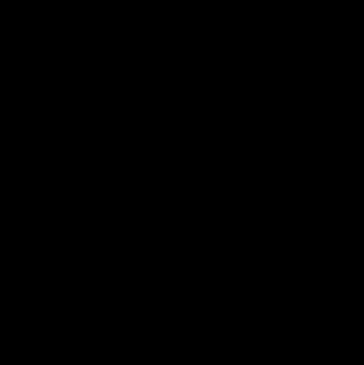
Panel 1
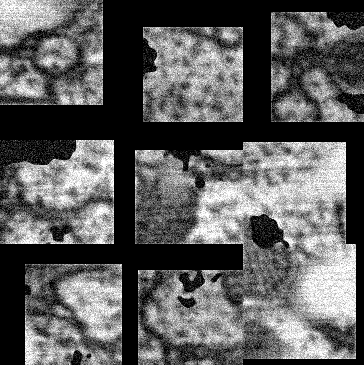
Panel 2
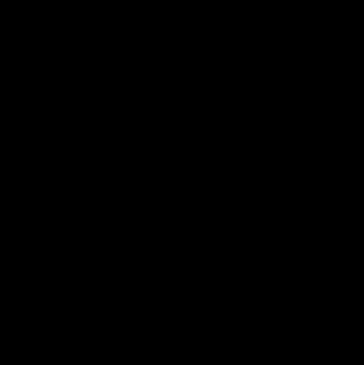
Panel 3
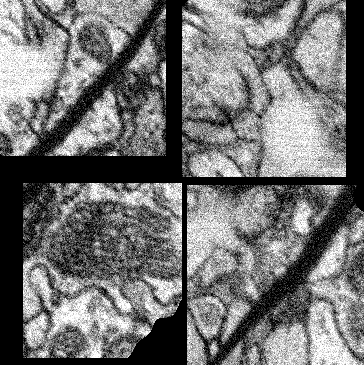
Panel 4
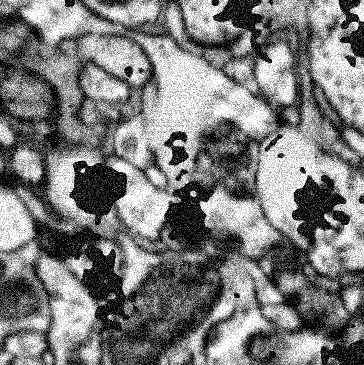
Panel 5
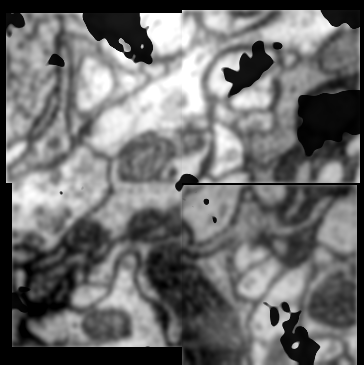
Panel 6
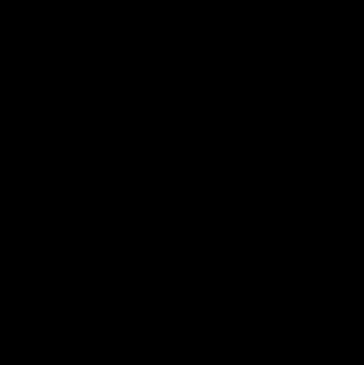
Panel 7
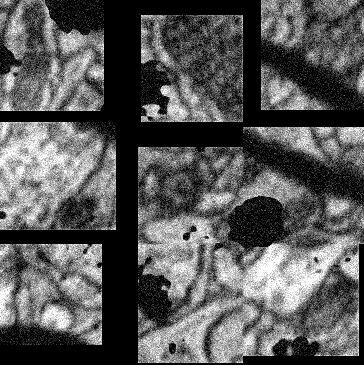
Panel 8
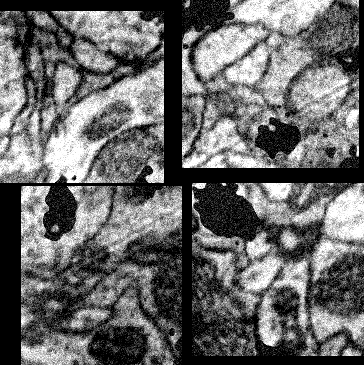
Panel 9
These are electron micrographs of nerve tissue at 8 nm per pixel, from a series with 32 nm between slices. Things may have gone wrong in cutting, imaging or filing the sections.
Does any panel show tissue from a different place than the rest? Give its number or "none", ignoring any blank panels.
2

